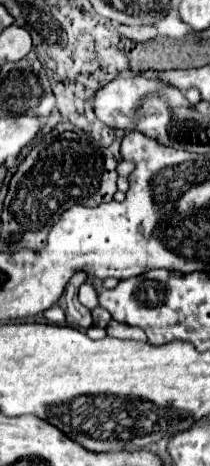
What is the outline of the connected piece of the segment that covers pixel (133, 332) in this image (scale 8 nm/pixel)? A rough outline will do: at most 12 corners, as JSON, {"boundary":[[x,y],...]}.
{"boundary":[[110,321],[106,333],[118,339],[146,341],[140,327]]}

